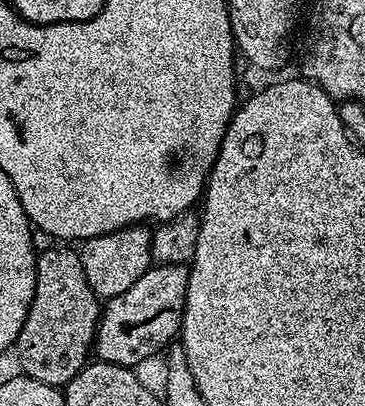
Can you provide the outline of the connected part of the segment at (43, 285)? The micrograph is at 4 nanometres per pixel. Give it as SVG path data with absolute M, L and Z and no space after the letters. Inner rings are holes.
M66 246L54 247L58 248L50 248L46 253L38 256L34 302L18 335L16 351L22 359L22 371L25 375L53 388L61 389L63 386L71 384L91 359L94 337L98 334L100 298L88 284L88 278L82 269L81 255L77 251L69 252L66 249L69 247Z

